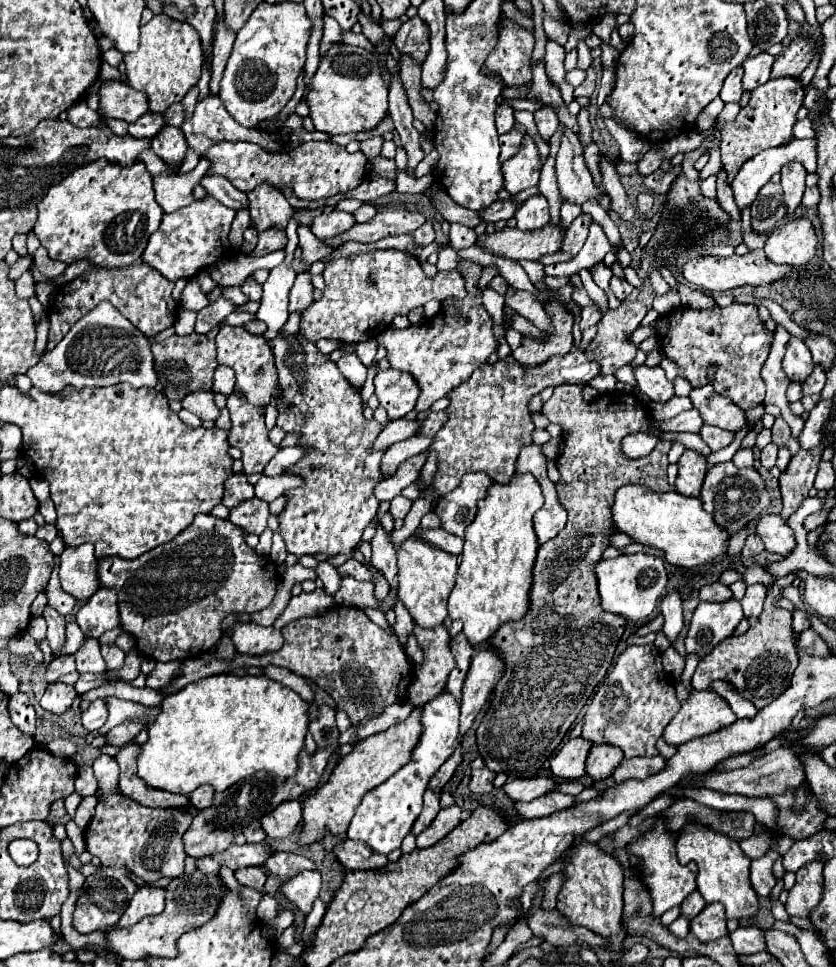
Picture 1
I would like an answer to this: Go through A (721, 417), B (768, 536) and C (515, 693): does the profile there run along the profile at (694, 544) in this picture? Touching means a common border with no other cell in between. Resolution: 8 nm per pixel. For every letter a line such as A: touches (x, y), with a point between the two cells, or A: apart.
A: apart
B: apart
C: touches (630, 484)

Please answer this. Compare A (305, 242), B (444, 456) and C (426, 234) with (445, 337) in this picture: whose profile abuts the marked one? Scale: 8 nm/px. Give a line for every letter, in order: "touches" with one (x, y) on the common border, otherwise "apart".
A: apart
B: touches (466, 379)
C: apart

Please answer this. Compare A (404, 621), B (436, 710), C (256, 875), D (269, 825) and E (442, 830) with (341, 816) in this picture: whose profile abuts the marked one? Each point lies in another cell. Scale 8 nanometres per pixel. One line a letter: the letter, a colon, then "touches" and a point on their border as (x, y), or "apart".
A: apart
B: touches (392, 774)
C: apart
D: touches (302, 817)
E: apart

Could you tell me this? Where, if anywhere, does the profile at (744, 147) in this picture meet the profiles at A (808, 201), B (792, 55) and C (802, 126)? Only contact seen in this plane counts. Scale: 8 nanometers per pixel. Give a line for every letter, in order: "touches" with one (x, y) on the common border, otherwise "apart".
A: apart
B: touches (784, 76)
C: touches (792, 130)

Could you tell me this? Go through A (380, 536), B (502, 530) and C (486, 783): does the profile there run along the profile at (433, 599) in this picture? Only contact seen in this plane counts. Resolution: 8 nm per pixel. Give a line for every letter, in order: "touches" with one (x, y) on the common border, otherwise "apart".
A: touches (397, 568)
B: touches (451, 591)
C: apart

